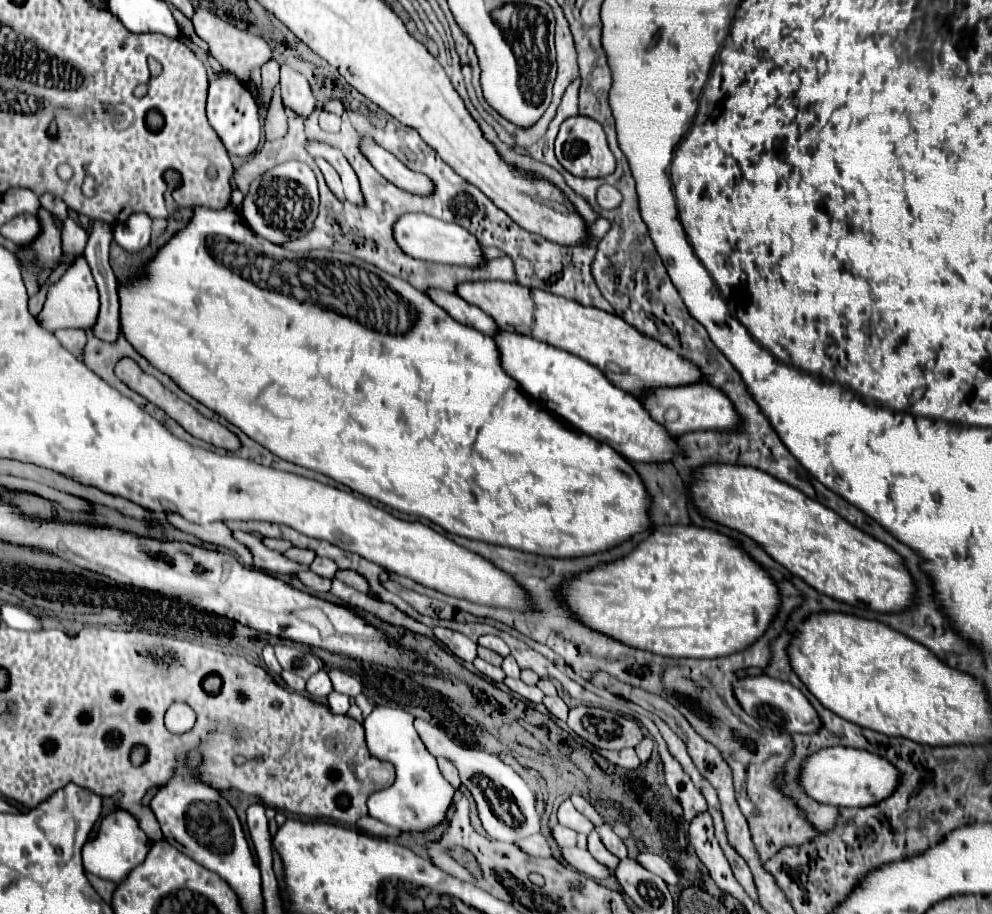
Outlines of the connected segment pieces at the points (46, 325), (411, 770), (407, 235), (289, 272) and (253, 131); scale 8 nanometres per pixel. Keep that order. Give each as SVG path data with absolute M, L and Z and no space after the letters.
M78 258L78 270L68 270L54 286L50 286L44 308L36 320L48 332L54 332L58 328L90 328L98 316L100 308L98 296L100 294L86 260Z
M376 706L372 714L364 720L366 744L370 754L380 760L388 760L396 766L394 784L386 790L374 792L368 800L368 810L372 818L380 818L380 822L388 826L400 828L402 832L420 834L438 826L446 818L456 790L442 776L436 758L428 752L412 722L414 716L398 706Z
M408 214L398 220L394 226L394 238L398 240L400 248L418 260L424 262L434 262L434 264L450 264L450 266L466 266L466 268L480 268L486 264L484 252L476 236L472 236L466 228L452 224L452 222L442 222L438 218L426 216L426 214Z
M236 188L228 208L196 208L190 224L180 230L148 264L148 276L144 280L134 280L130 286L122 286L120 292L120 322L126 338L142 356L150 358L156 368L166 372L190 396L224 416L264 448L270 448L276 456L322 472L354 492L374 498L398 512L428 518L446 532L470 540L498 544L546 558L582 558L610 550L652 526L652 496L634 466L608 444L568 428L548 410L538 408L536 402L522 392L520 384L502 370L498 344L490 336L456 322L426 294L406 284L406 280L390 276L372 264L328 250L312 250L298 258L298 254L272 244L244 224L242 200L244 194Z
M220 72L209 83L206 103L206 115L216 134L220 136L222 144L228 150L244 150L246 136L260 136L262 122L258 116L258 106L250 90L232 74Z

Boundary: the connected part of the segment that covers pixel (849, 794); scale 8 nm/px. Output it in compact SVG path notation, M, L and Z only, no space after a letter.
M834 746L824 748L822 752L814 752L814 756L806 760L800 782L806 794L822 804L830 804L836 808L866 808L890 798L896 792L900 784L900 770L878 754L870 754L858 748Z

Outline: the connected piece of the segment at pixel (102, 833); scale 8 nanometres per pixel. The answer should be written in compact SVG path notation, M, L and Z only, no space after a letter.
M116 810L102 820L96 838L84 844L84 868L104 880L120 884L122 880L126 880L132 868L144 862L148 852L150 852L150 840L146 838L138 820L134 820L134 816L126 810Z

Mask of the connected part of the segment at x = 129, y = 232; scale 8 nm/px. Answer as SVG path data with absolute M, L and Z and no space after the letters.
M142 214L130 216L124 223L117 223L113 229L113 239L126 252L142 252L150 242L152 220Z

